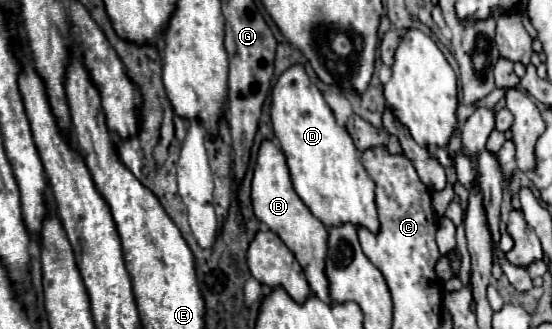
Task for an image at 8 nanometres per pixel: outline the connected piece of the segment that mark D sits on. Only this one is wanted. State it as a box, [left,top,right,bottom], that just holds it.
[272,64,378,232]

